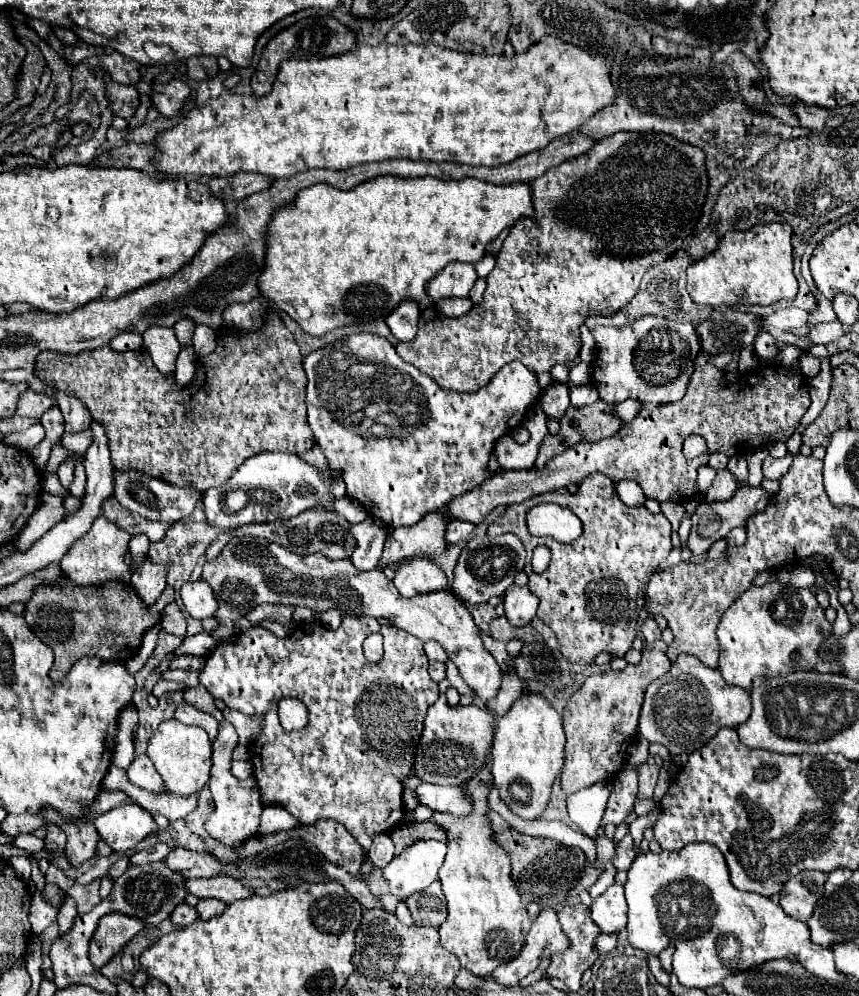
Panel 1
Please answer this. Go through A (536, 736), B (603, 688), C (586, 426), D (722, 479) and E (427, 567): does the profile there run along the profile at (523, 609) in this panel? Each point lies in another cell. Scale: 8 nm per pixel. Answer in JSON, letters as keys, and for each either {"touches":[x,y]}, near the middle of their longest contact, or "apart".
{"A":"apart","B":"apart","C":"apart","D":"apart","E":"apart"}

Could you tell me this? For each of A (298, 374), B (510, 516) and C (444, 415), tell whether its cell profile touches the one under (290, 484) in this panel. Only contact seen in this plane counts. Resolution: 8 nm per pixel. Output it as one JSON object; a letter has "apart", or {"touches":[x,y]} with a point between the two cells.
{"A":{"touches":[249,458]},"B":"apart","C":{"touches":[342,481]}}

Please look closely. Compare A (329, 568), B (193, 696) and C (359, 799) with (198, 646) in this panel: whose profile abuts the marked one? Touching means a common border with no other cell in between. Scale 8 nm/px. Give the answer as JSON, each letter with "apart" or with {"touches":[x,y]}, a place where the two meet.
{"A":{"touches":[213,638]},"B":"apart","C":{"touches":[211,650]}}

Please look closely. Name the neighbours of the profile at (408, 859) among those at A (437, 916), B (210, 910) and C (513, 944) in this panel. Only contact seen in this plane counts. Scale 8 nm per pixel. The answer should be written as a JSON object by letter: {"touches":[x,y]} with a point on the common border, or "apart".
{"A":{"touches":[421,890]},"B":"apart","C":{"touches":[443,861]}}

